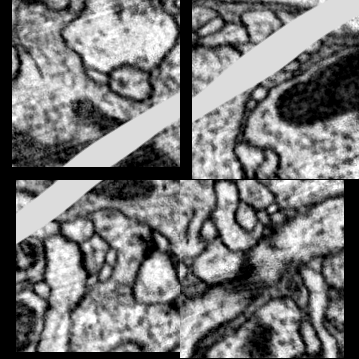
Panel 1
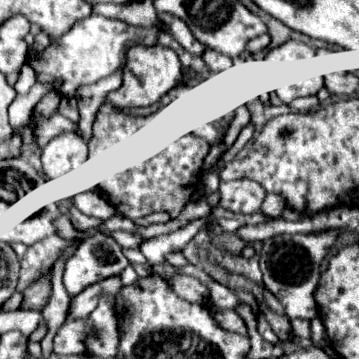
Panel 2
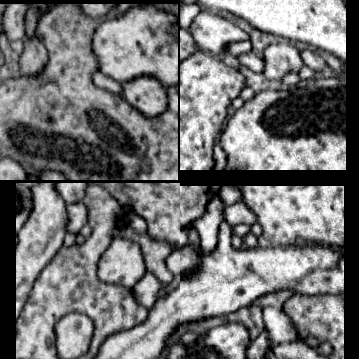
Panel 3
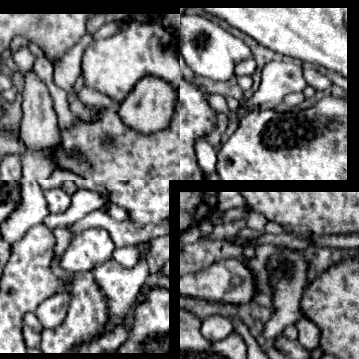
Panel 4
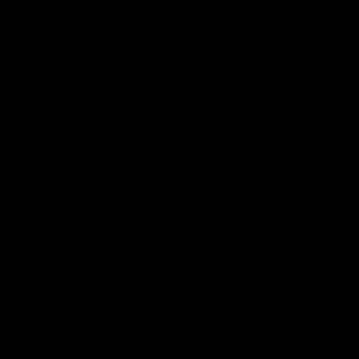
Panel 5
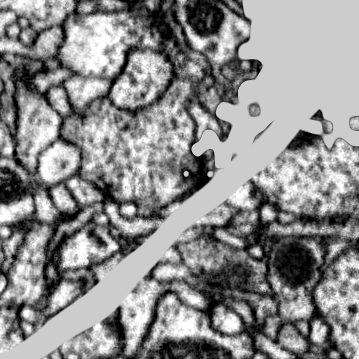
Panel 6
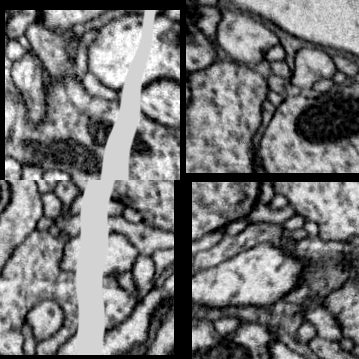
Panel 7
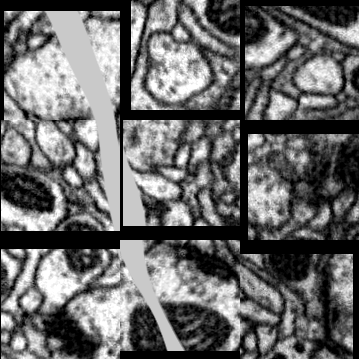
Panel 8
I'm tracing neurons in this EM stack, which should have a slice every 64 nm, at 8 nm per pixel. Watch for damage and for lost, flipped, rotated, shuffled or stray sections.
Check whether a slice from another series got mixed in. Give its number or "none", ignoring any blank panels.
none

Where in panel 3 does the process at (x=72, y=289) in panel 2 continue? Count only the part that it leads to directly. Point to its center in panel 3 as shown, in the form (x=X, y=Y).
(x=123, y=265)

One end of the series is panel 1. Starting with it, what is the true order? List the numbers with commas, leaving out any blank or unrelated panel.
1, 3, 7, 4, 6, 2, 8

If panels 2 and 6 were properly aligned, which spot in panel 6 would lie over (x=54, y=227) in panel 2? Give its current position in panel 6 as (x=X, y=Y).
(x=42, y=210)

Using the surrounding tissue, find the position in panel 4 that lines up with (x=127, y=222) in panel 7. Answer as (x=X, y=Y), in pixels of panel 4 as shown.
(x=106, y=217)

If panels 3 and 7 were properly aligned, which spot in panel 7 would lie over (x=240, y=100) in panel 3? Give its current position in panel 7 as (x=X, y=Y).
(x=276, y=106)

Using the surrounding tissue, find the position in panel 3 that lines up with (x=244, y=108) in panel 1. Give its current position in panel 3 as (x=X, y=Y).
(x=235, y=108)

